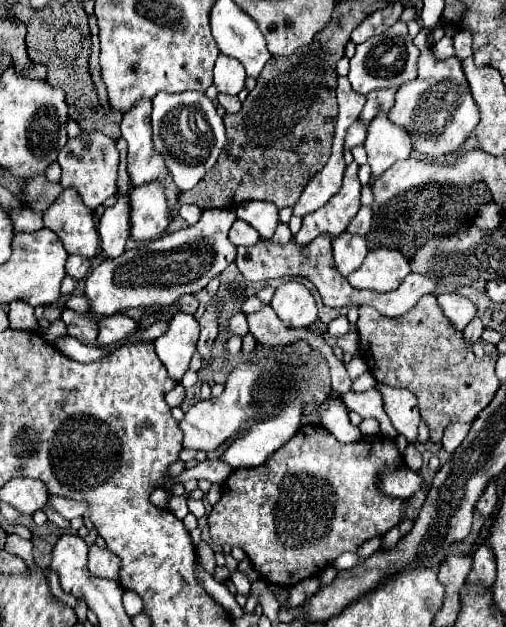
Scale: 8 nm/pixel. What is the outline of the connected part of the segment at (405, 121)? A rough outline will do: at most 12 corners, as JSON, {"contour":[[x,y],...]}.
{"contour":[[413,43],[417,79],[397,89],[389,119],[427,157],[459,149],[479,123],[457,59]]}

